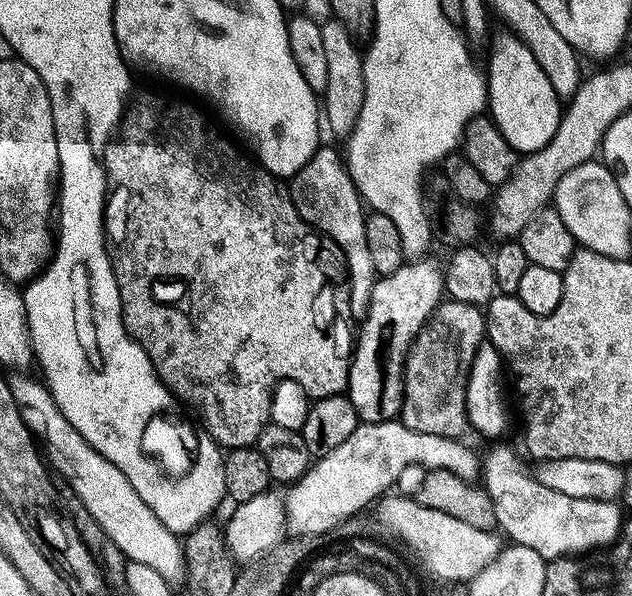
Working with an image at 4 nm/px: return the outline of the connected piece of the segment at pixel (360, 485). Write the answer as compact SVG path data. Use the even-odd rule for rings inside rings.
M399 419L381 423L361 423L353 431L353 435L349 435L349 439L345 439L341 447L337 447L337 451L318 458L304 477L290 486L285 495L286 532L296 537L318 538L319 533L329 532L334 525L335 528L342 526L343 521L350 519L355 514L362 514L371 500L374 502L382 498L390 490L387 488L390 485L392 488L398 482L401 471L410 465L421 465L428 471L448 469L458 477L474 478L480 472L481 461L480 458L475 458L474 451L466 449L463 443L462 440L451 437L421 435L417 431L409 431L409 427L405 427L402 420Z

